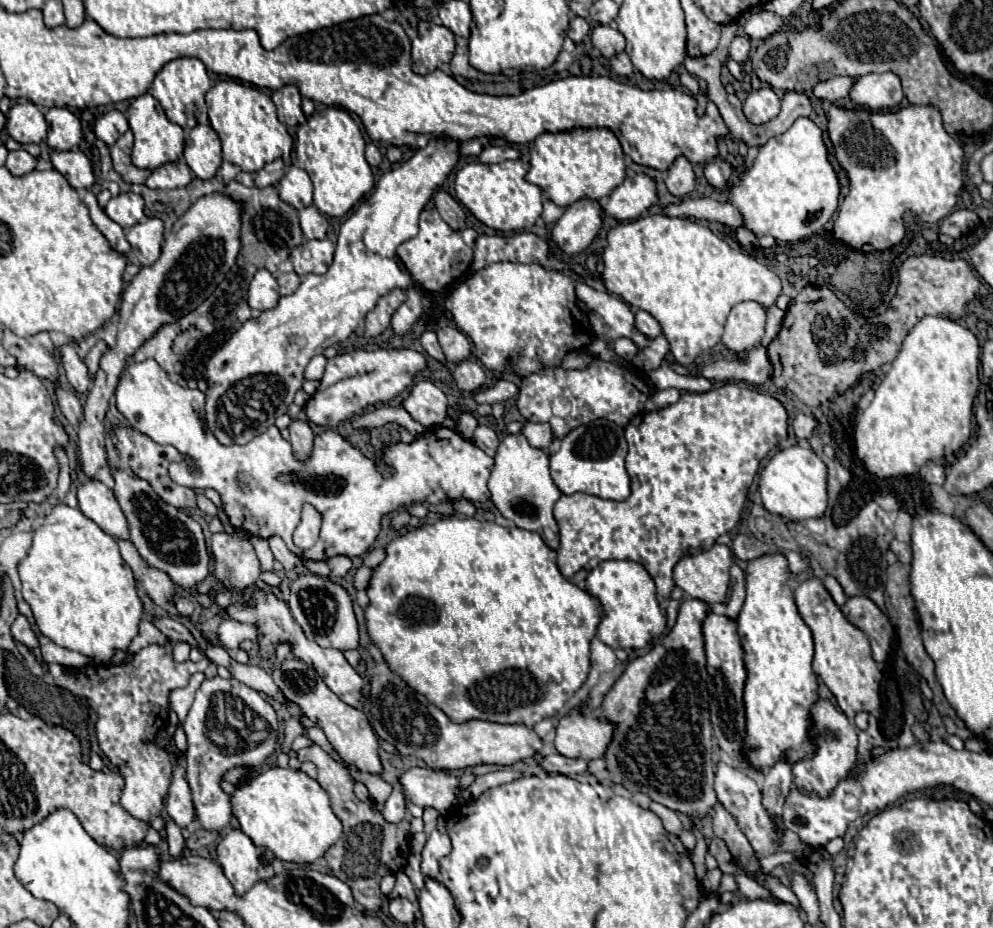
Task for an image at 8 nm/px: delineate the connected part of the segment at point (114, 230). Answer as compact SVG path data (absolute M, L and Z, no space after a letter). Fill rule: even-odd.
M86 190L86 194L84 194L82 200L84 200L84 204L86 204L88 210L90 210L90 218L92 218L92 222L94 222L96 228L108 238L110 246L112 246L114 250L122 252L122 254L128 254L128 252L130 252L130 244L128 244L126 238L124 238L124 230L122 230L122 226L116 224L114 220L110 220L110 218L106 216L106 212L98 206L96 194L94 194L92 190Z

